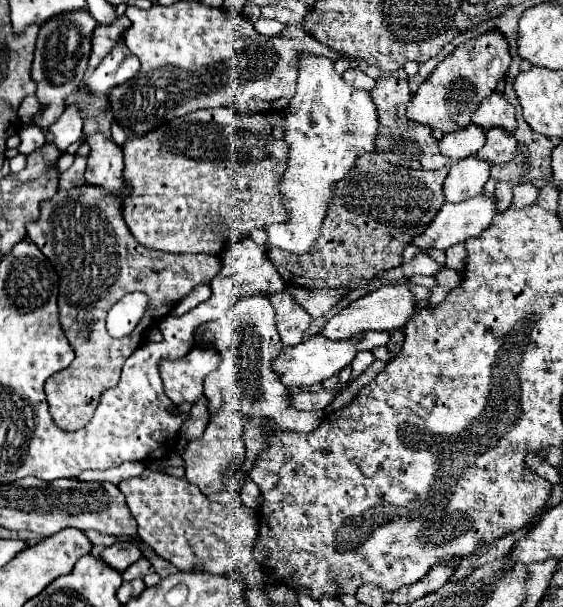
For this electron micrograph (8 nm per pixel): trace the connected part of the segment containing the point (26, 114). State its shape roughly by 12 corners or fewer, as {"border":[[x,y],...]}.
{"border":[[28,95],[18,111],[24,125],[34,125],[40,111],[36,95]]}

